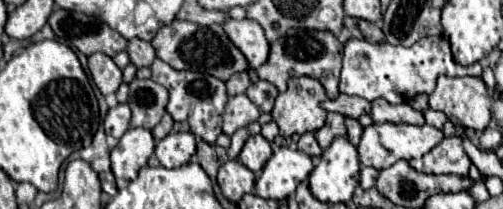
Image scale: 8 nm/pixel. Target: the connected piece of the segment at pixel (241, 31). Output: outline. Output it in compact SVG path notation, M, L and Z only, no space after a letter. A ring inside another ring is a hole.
M228 18L224 22L224 30L228 34L228 38L240 48L240 52L246 56L248 64L256 70L260 68L266 60L268 60L268 52L270 52L270 42L264 36L264 30L258 22L254 20L234 20Z

